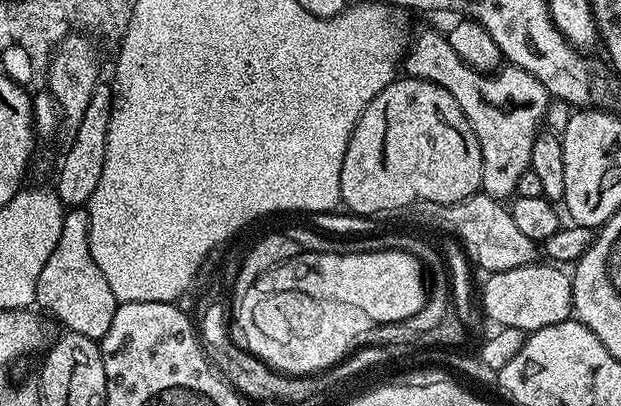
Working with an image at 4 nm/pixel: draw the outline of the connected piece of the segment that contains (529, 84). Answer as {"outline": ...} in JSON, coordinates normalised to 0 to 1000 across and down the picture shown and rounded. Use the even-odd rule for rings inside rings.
{"outline":[[[713,76],[683,79],[665,108],[662,101],[647,167],[657,175],[652,180],[659,190],[691,197],[731,232],[738,261],[744,261],[750,291],[760,303],[776,369],[773,458],[778,480],[816,495],[831,473],[831,451],[841,429],[852,421],[857,362],[871,323],[876,273],[882,266],[886,239],[873,202],[866,202],[860,182],[823,163],[807,165],[791,182],[765,177],[744,153],[744,143],[738,143],[738,133],[731,133]]]}

